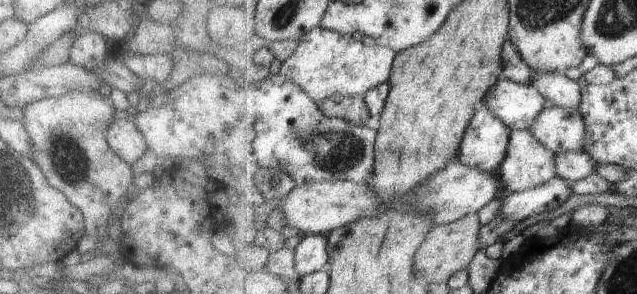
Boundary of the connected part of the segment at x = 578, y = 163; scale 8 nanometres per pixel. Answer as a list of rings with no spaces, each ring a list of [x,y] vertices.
[[[571,151],[556,154],[556,171],[559,177],[578,181],[595,174],[598,163],[587,151]]]

